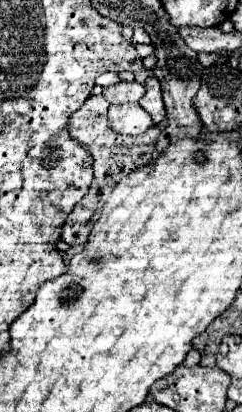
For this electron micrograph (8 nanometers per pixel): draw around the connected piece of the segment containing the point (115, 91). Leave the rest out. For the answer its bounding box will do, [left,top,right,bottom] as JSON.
[102,81,146,105]

